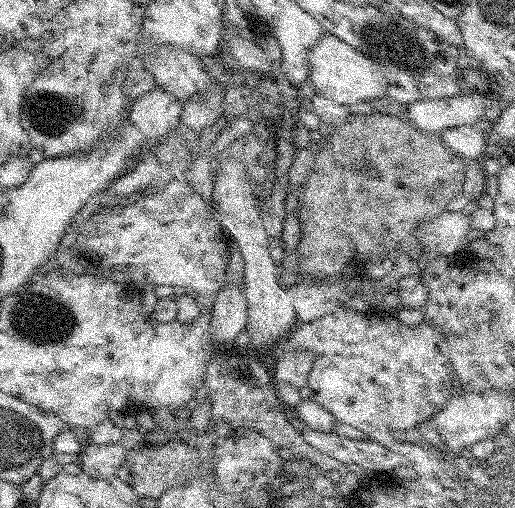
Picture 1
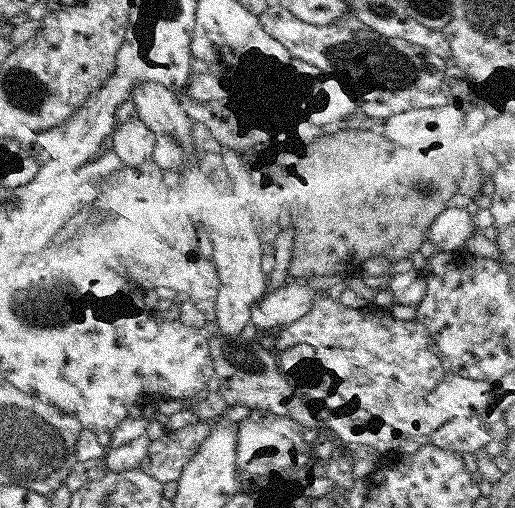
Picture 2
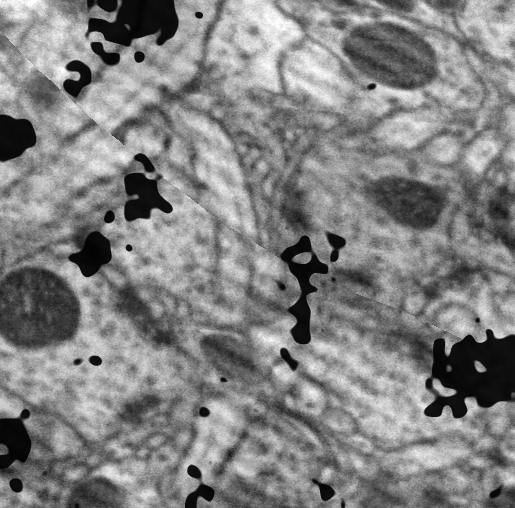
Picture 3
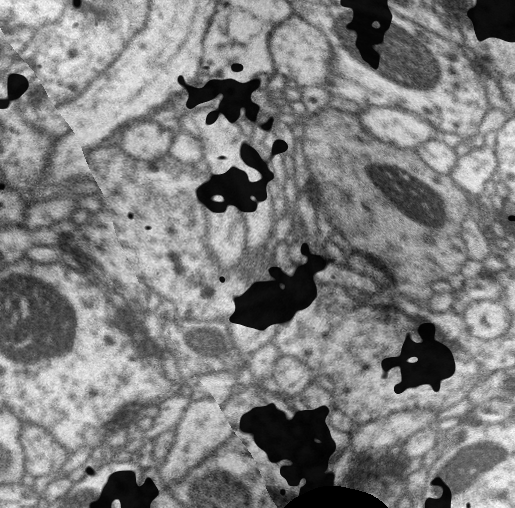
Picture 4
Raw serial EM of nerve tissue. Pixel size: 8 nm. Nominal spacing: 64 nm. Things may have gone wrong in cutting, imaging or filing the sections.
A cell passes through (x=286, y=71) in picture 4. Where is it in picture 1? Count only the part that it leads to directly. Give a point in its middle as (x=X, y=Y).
(x=337, y=70)

